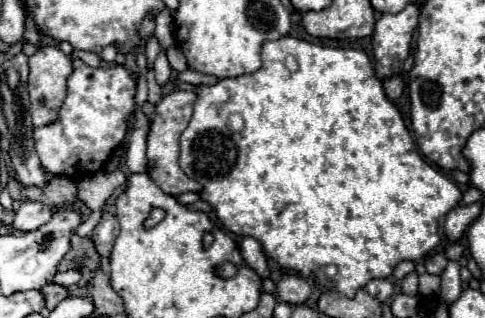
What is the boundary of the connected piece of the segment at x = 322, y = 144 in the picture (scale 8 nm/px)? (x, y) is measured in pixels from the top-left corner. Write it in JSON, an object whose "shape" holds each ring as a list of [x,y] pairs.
{"shape":[[[283,37],[275,43],[263,43],[261,51],[261,69],[249,75],[223,79],[217,85],[191,85],[180,83],[179,90],[191,90],[197,93],[195,111],[191,117],[189,127],[181,133],[181,155],[179,165],[181,169],[195,181],[203,185],[203,191],[199,193],[203,201],[207,201],[217,217],[223,221],[227,231],[239,235],[239,237],[255,237],[263,251],[275,259],[281,267],[293,269],[299,275],[313,279],[315,283],[337,289],[339,293],[347,297],[355,297],[355,291],[365,287],[371,279],[387,279],[393,275],[393,269],[399,261],[417,261],[425,257],[431,249],[439,245],[443,239],[443,225],[445,215],[461,205],[463,193],[459,187],[449,181],[441,171],[431,167],[421,153],[417,151],[417,145],[399,113],[399,109],[389,101],[385,95],[383,83],[373,71],[371,59],[365,51],[359,49],[341,49],[341,47],[321,47],[315,43],[309,43],[305,39],[297,37]]]}

